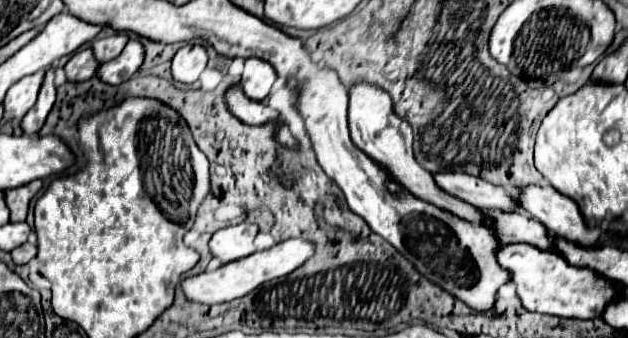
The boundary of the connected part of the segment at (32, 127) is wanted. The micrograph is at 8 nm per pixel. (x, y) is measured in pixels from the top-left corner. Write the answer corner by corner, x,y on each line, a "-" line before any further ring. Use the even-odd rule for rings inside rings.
50,67
46,71
46,79
42,83
42,91
38,95
36,105
20,121
20,127
26,135
38,135
38,131
42,129
42,125
54,105
54,99
56,99
56,87
54,87
54,71

